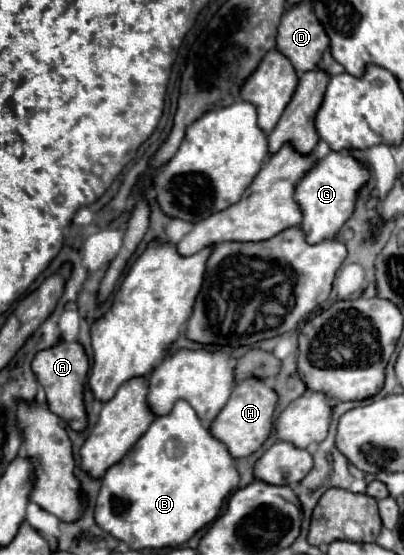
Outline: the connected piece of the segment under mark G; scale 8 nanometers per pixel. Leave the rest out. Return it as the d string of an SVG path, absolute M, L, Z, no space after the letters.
M331 151L325 159L317 161L313 169L297 183L295 199L303 209L303 223L301 227L307 233L309 243L319 243L323 239L331 239L343 223L353 215L355 201L361 187L367 185L371 173L367 165L355 159L349 151Z

